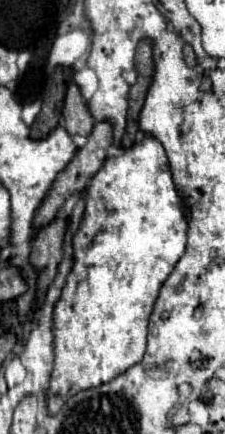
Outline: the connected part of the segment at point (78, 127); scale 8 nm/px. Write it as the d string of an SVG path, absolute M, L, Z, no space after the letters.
M76 84L68 86L64 108L62 108L62 118L64 118L64 128L68 134L88 136L94 128L94 118L88 112L88 106L82 102L82 94Z

